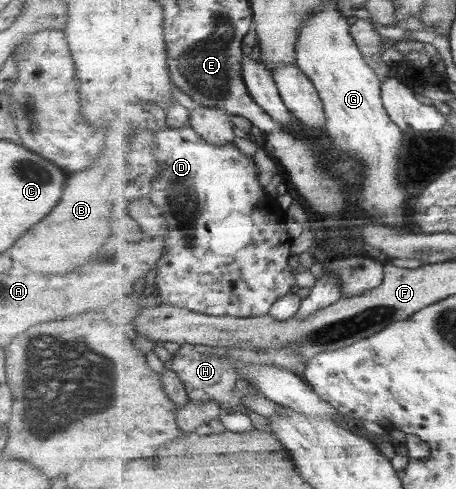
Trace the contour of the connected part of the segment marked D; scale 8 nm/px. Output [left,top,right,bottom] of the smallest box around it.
[150,123,297,317]

